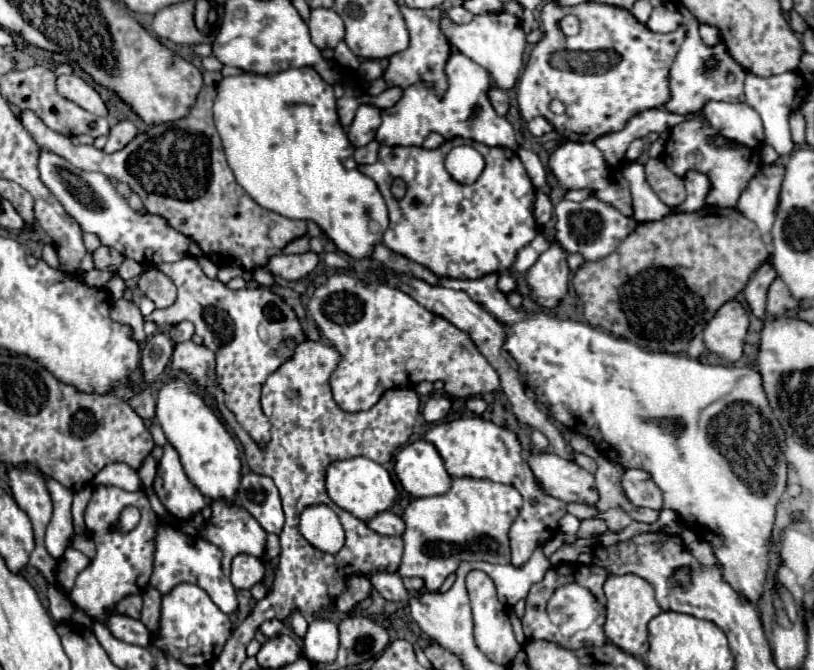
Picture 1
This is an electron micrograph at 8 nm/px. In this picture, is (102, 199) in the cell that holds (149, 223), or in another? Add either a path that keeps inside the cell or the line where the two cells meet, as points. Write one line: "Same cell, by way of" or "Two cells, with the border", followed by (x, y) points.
Same cell, by way of (127, 213)

